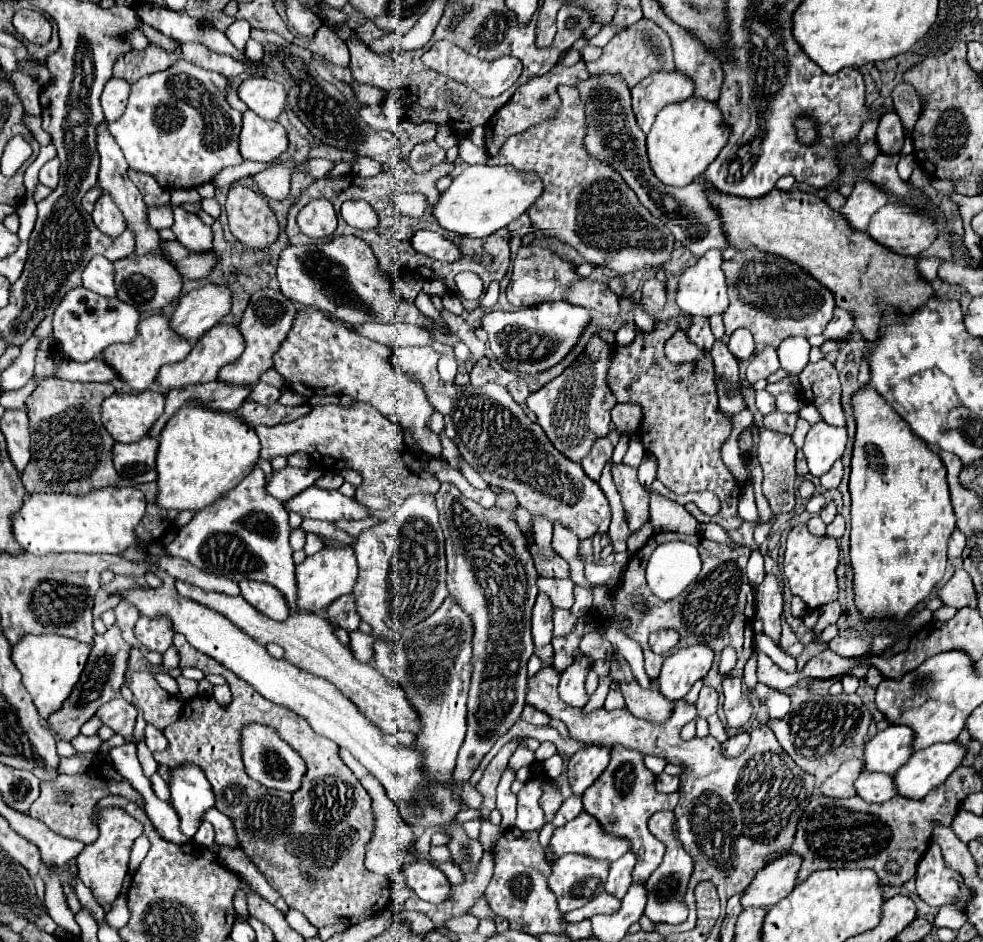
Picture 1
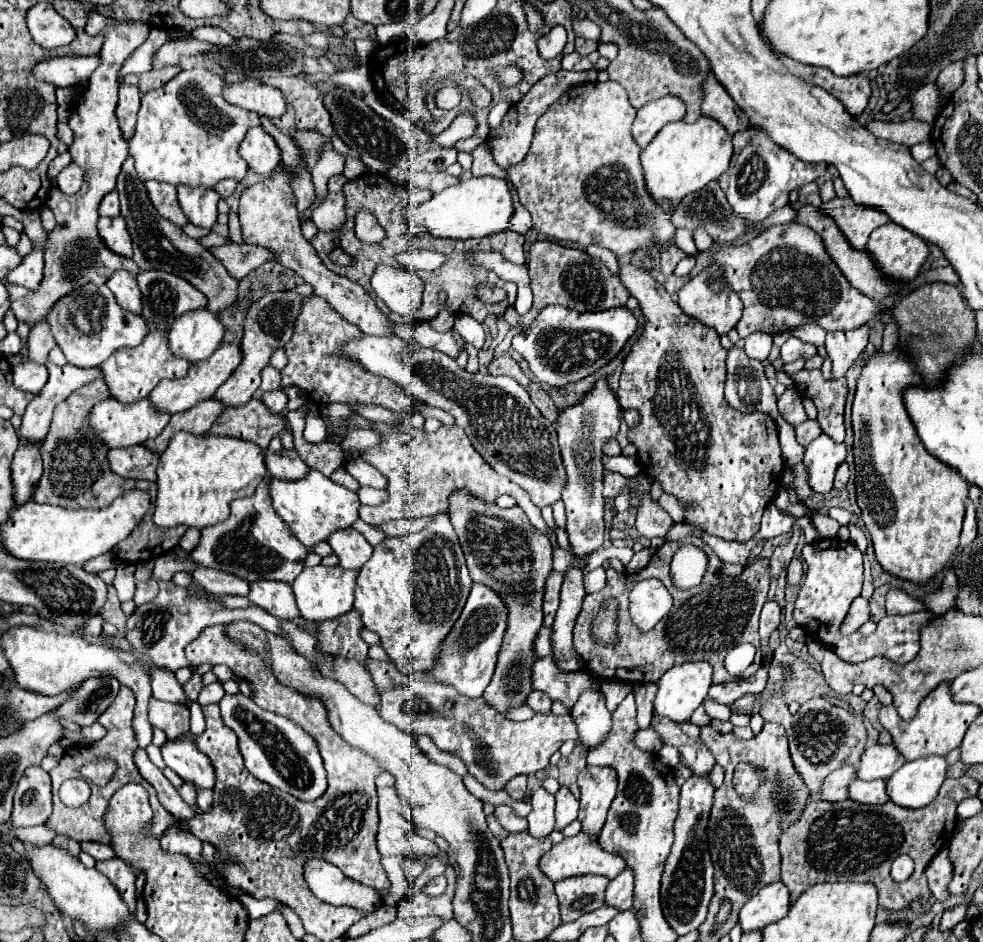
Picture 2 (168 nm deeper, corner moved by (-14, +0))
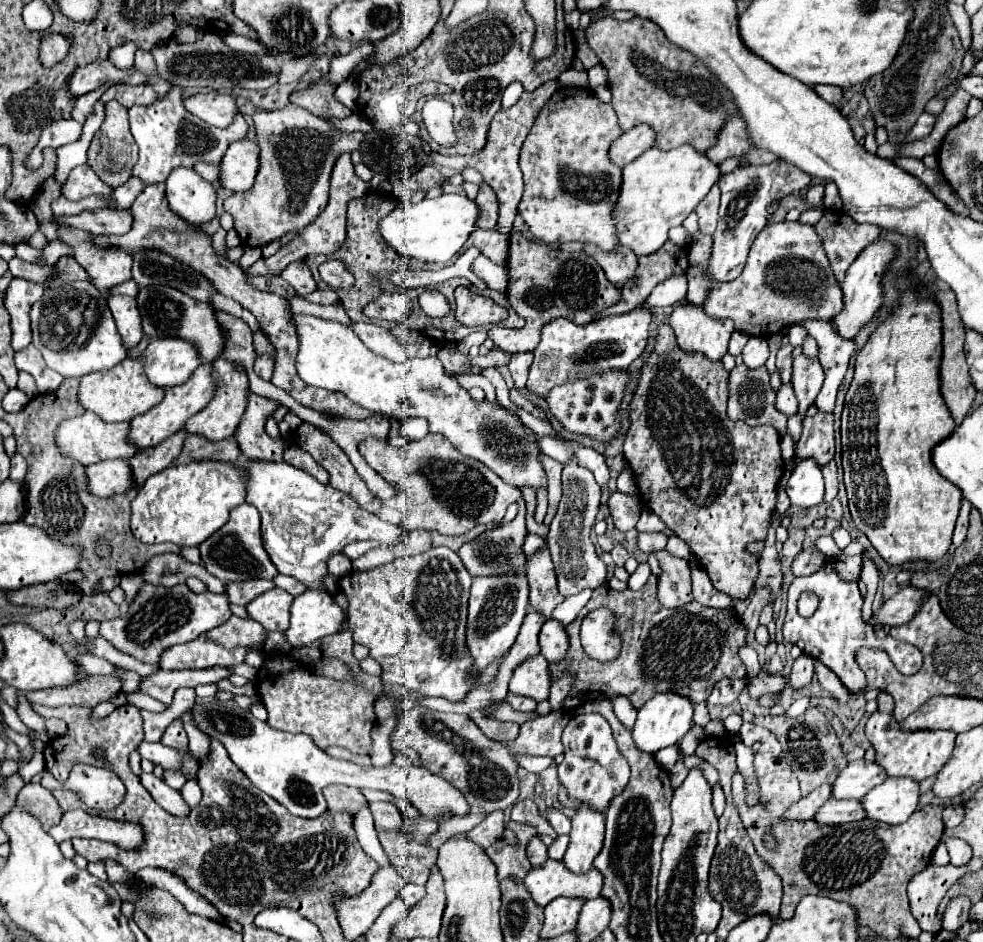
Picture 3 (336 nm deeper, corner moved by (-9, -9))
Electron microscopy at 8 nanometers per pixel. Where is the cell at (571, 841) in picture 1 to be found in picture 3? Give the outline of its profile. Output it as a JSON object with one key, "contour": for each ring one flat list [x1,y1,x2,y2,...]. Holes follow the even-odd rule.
{"contour":[[549,858,545,864,527,872,525,886,539,906,547,906,557,896,583,896,591,900,603,890,603,874,593,868,575,874,561,860]]}

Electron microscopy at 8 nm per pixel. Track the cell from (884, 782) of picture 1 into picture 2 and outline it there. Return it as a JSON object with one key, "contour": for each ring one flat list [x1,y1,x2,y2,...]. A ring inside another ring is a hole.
{"contour":[[854,779,852,785,848,785,848,799,866,805,884,805,890,801,886,795,886,783,882,779,878,781]]}

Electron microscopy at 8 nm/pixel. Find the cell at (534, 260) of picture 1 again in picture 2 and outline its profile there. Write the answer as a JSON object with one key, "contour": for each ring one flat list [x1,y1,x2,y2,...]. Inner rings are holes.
{"contour":[[542,239,534,241,528,251,528,271,530,271,530,287,534,293,534,305,526,315,504,317,510,327,520,327,522,331,538,317,538,313,546,305,564,305,568,309,584,311,604,311,612,307,622,307,630,299,628,289,620,283,616,275,608,271,604,261,590,257,586,251,570,249,560,243]]}

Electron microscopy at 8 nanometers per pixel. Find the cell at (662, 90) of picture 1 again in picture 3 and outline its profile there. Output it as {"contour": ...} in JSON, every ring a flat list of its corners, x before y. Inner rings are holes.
{"contour":[[639,124,627,130,621,134,621,138,617,138,611,144,611,150,609,150,611,160,623,168,625,164,641,156,645,150,649,150,655,144,655,138,657,138,655,130,651,130,651,126,647,124]]}

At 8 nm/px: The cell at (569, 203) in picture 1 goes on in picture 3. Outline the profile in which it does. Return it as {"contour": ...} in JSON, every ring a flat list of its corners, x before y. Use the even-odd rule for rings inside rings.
{"contour":[[559,88,551,102,547,102,543,114,535,120,535,126,523,142,521,170,525,176,525,192,519,202,519,214,533,232,533,236,545,244,561,242,583,242,595,244,601,250,615,250,619,236,613,220,613,208,617,206,621,188,621,168,611,162,609,146,617,140,623,130,617,124,617,114,611,104,601,102,587,88]]}

